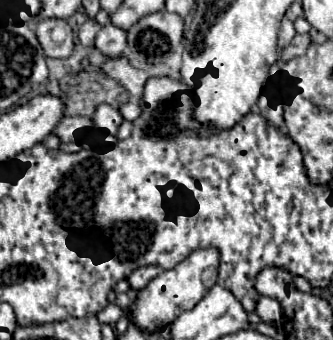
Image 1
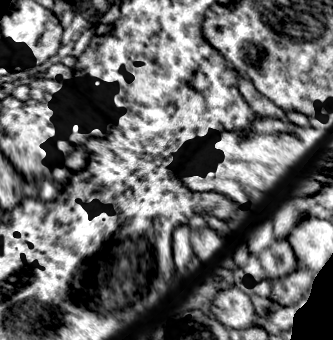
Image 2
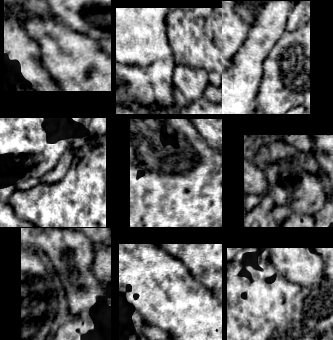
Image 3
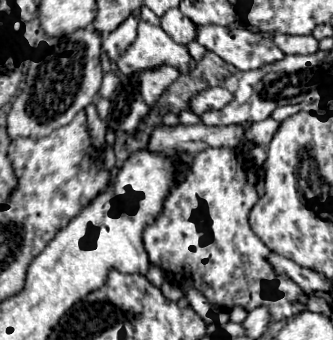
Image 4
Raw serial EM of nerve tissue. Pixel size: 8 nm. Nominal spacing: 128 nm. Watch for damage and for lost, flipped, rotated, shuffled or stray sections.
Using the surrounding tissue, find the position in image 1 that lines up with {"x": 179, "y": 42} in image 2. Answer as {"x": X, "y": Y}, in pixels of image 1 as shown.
{"x": 299, "y": 219}

